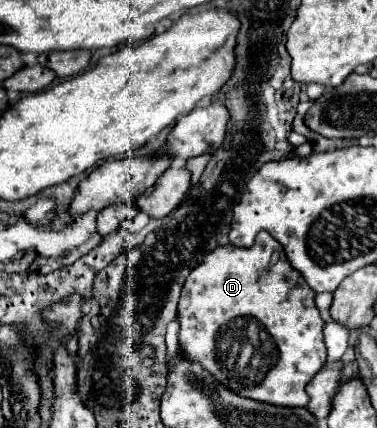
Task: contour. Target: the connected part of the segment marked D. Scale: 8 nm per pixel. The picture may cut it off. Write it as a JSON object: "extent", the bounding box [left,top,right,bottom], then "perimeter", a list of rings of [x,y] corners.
{"extent":[178,231,326,407],"perimeter":[[[266,231],[256,235],[252,247],[236,247],[232,243],[216,247],[204,255],[204,261],[196,265],[184,281],[178,303],[180,347],[220,383],[244,397],[272,405],[304,407],[308,405],[306,385],[326,361],[322,341],[324,321],[314,303],[314,295],[304,277],[292,269],[288,257],[284,257],[282,245]]]}

